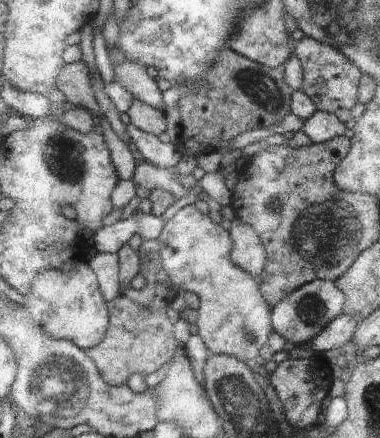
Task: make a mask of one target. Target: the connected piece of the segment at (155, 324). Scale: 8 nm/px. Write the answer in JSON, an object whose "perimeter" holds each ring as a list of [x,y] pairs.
{"perimeter":[[[159,266],[157,274],[155,274],[155,298],[149,306],[141,306],[141,304],[133,299],[122,295],[117,300],[112,301],[110,304],[111,312],[111,328],[107,338],[99,344],[99,346],[93,346],[93,348],[85,348],[86,354],[91,358],[99,368],[103,381],[111,386],[126,385],[130,376],[133,374],[146,374],[159,370],[167,360],[170,360],[177,350],[177,340],[173,338],[173,326],[167,318],[167,306],[171,306],[173,295],[179,290],[171,283],[171,278],[167,276],[167,272]]]}

